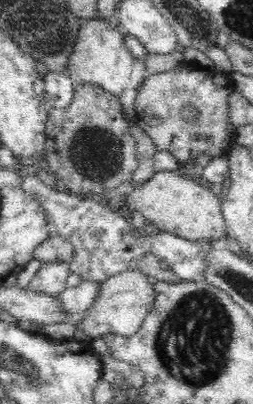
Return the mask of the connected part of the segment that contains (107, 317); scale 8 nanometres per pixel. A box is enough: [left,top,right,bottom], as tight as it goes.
[77,270,154,339]

